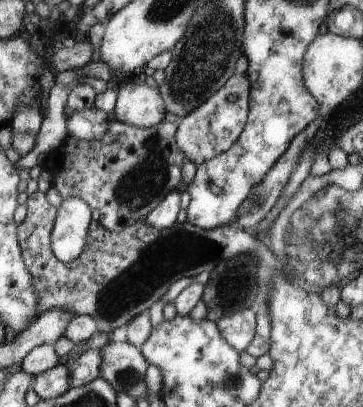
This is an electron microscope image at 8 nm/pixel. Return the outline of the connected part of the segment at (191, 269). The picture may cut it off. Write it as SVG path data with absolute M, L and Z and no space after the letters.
M39 190L27 195L25 204L26 215L16 226L16 235L23 264L29 270L35 291L36 314L59 309L88 316L95 321L98 332L108 334L134 316L146 312L176 280L194 277L201 271L209 272L219 261L234 254L254 252L260 255L258 289L253 307L256 313L255 334L244 351L255 358L267 353L271 328L266 307L267 283L278 270L277 259L267 244L230 226L203 230L186 221L174 221L170 227L155 228L140 218L121 232L114 233L104 229L98 221L90 220L82 251L70 261L61 262L54 257L49 245L57 209L48 204Z

